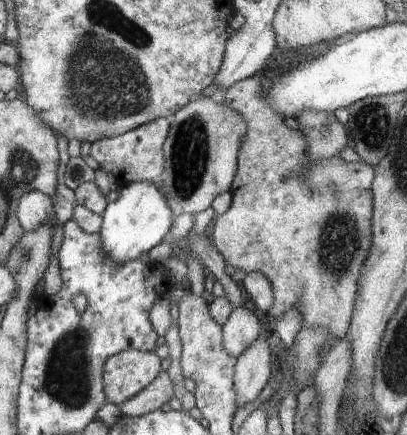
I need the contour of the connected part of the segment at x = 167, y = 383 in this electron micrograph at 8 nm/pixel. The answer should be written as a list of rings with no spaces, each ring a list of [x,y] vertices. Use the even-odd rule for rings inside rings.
[[[162,370],[148,387],[142,389],[135,397],[122,403],[119,409],[126,416],[140,417],[160,410],[162,405],[169,403],[172,397],[175,397],[174,383],[172,383],[170,375]]]

